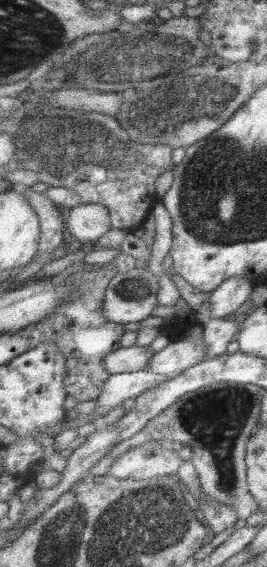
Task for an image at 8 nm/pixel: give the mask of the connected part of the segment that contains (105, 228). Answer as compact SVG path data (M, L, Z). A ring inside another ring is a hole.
M80 203L68 211L69 237L85 246L95 246L112 229L112 216L106 204Z

